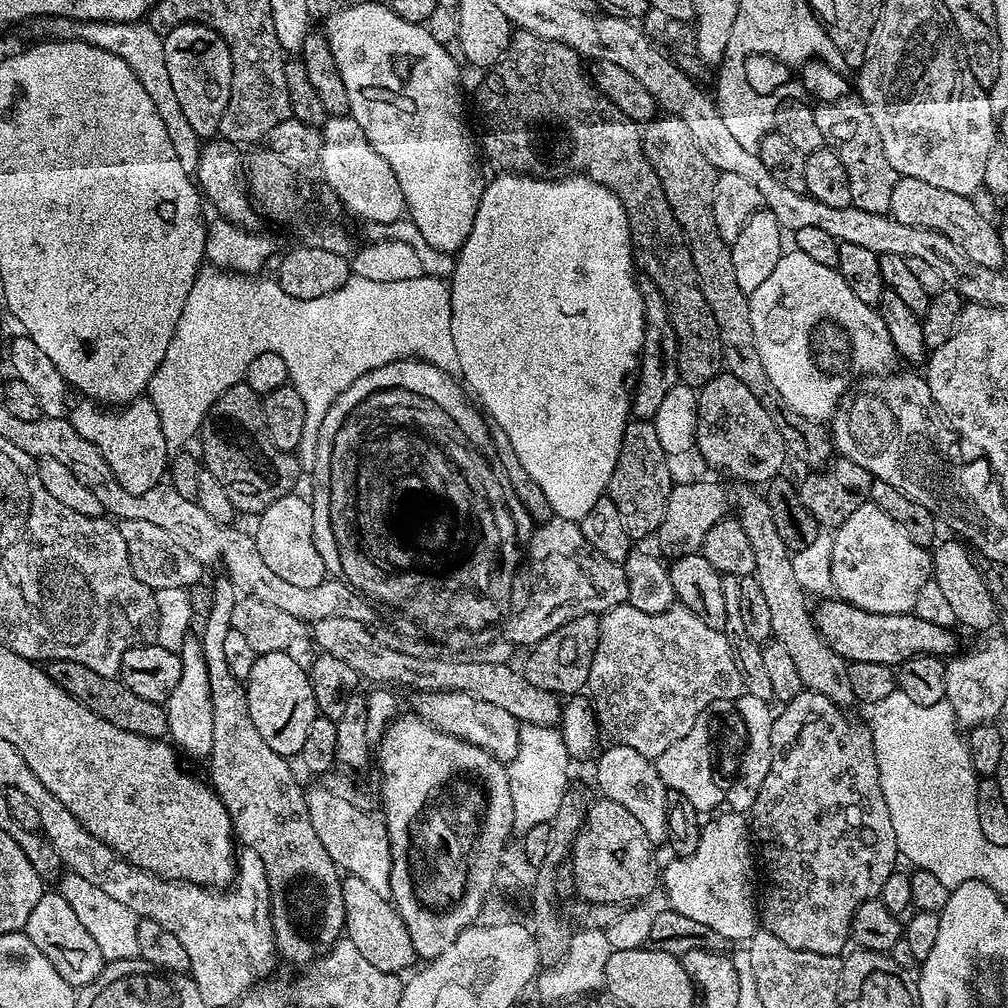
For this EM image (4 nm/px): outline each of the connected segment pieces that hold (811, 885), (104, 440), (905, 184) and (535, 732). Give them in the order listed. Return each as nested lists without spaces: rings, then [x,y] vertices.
[[[807,690],[799,692],[790,703],[783,705],[775,713],[774,730],[770,734],[772,743],[770,774],[766,774],[766,782],[762,782],[762,790],[758,790],[758,798],[750,813],[751,835],[758,849],[759,863],[761,865],[764,863],[764,870],[762,866],[762,899],[758,904],[763,931],[774,934],[774,938],[786,942],[786,946],[794,946],[794,950],[806,950],[810,954],[840,956],[849,947],[852,919],[858,906],[862,906],[867,900],[877,899],[886,878],[890,878],[890,874],[898,868],[894,822],[890,822],[890,806],[886,806],[886,798],[880,785],[880,767],[876,761],[872,730],[867,723],[859,724],[854,717],[848,715],[852,714],[838,707],[834,702],[830,702],[826,694]]]
[[[80,396],[69,403],[66,419],[86,442],[94,442],[94,446],[102,450],[110,470],[114,470],[114,478],[118,478],[130,494],[146,494],[146,490],[165,479],[170,468],[170,445],[162,434],[162,422],[151,400],[141,398],[119,410],[105,410],[89,396]]]
[[[900,176],[894,186],[894,194],[890,196],[890,215],[902,222],[902,226],[934,230],[950,238],[950,242],[962,249],[966,258],[970,258],[970,262],[978,262],[978,266],[1003,269],[1006,254],[1002,250],[1000,233],[993,221],[991,224],[972,203],[969,197],[950,194],[950,190],[938,190],[938,186],[930,186],[930,182]]]
[[[523,724],[519,732],[519,750],[516,758],[507,765],[508,777],[510,778],[511,797],[514,803],[514,830],[525,832],[534,826],[551,823],[554,815],[562,806],[565,794],[570,790],[568,780],[570,778],[570,766],[572,759],[566,750],[564,739],[555,727],[542,727],[537,724]]]

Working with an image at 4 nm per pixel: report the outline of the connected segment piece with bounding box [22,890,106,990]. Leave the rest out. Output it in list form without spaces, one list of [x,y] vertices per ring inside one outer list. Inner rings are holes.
[[[59,890],[45,891],[44,896],[38,898],[38,906],[30,910],[30,918],[22,931],[30,938],[30,942],[34,942],[34,946],[38,946],[38,950],[42,950],[42,954],[46,954],[46,958],[50,958],[54,970],[58,970],[58,974],[62,974],[62,978],[66,978],[66,982],[70,982],[77,990],[94,982],[94,978],[98,978],[104,969],[106,959],[102,950],[90,932],[78,922],[73,907]]]

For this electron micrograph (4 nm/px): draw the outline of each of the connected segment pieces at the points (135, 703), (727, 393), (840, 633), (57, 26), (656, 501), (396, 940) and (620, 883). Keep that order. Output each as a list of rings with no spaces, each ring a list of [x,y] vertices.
[[[65,660],[47,661],[46,671],[48,677],[58,686],[62,686],[82,706],[94,710],[108,722],[114,722],[116,726],[122,726],[122,730],[130,730],[134,734],[151,736],[153,738],[164,738],[168,736],[168,714],[163,704],[146,702],[146,698],[140,698],[130,690],[130,686],[123,684],[116,676],[103,676],[90,666],[82,666],[82,662],[66,662]]]
[[[723,371],[699,389],[695,451],[712,468],[725,472],[748,486],[764,486],[775,480],[790,453],[772,413],[750,391],[746,382],[738,382],[734,374]]]
[[[824,598],[812,613],[812,621],[822,638],[841,658],[849,662],[878,662],[899,666],[915,656],[952,658],[957,655],[956,636],[952,628],[933,626],[912,612],[874,614],[856,608],[839,598]]]
[[[46,16],[39,21],[45,37],[53,40],[81,40],[90,46],[98,46],[110,54],[118,54],[134,70],[138,82],[146,89],[146,94],[154,102],[158,110],[158,118],[166,126],[166,134],[170,134],[170,142],[174,142],[174,154],[178,154],[178,162],[188,173],[195,173],[200,162],[202,138],[194,134],[190,122],[186,122],[186,114],[182,114],[182,106],[178,103],[178,94],[174,94],[174,86],[170,82],[170,73],[166,71],[166,54],[164,53],[164,36],[155,32],[148,22],[114,22],[113,20],[71,20],[65,16]]]
[[[629,419],[622,434],[622,450],[614,466],[614,474],[610,474],[606,495],[614,502],[626,526],[626,534],[630,534],[633,541],[640,542],[647,536],[655,537],[662,526],[662,518],[666,518],[666,502],[674,483],[672,468],[668,463],[670,457],[658,442],[653,421]]]
[[[345,875],[342,880],[342,894],[344,895],[344,926],[346,938],[358,946],[358,954],[378,966],[383,972],[403,973],[403,968],[408,968],[412,960],[417,959],[414,942],[396,913],[395,907],[385,897],[378,894],[371,886],[366,886],[362,878]]]
[[[613,800],[597,801],[597,804],[589,803],[584,827],[572,844],[570,859],[574,866],[575,895],[584,902],[640,900],[658,888],[654,846],[630,810]]]

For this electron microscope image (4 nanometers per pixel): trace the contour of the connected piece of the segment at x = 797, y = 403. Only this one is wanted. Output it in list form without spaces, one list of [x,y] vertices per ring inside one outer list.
[[[785,251],[778,266],[774,266],[774,274],[770,274],[758,290],[751,292],[748,305],[758,354],[762,354],[762,366],[766,366],[774,390],[784,400],[785,408],[798,410],[798,414],[811,420],[831,421],[854,382],[887,373],[891,369],[888,367],[897,363],[896,347],[890,342],[890,330],[886,330],[886,322],[882,322],[879,311],[859,300],[858,294],[846,286],[839,270],[822,266],[807,254]]]

